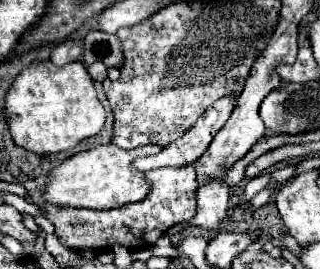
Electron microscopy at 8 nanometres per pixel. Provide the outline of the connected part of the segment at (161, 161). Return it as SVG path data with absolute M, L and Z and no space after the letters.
M227 95L221 97L197 119L197 123L181 139L163 147L157 155L139 157L135 161L135 169L151 171L157 167L181 167L195 163L207 151L209 143L213 141L217 131L225 125L233 109L235 109L235 99Z

